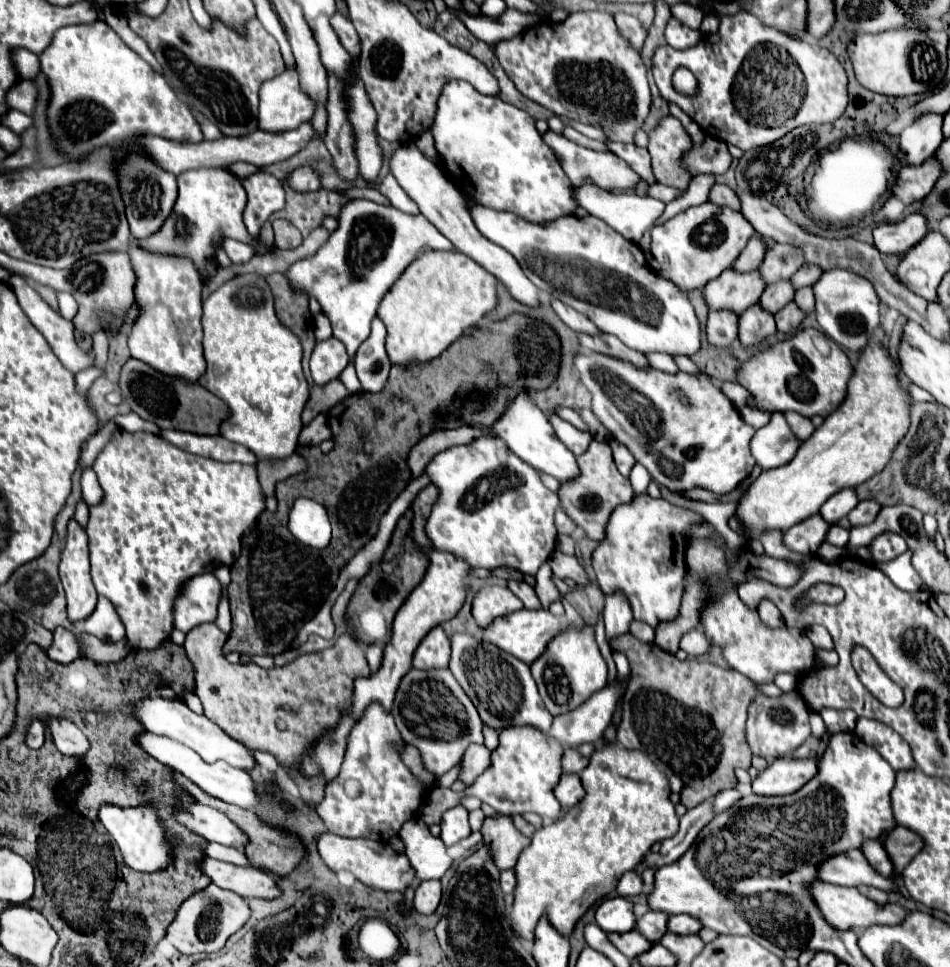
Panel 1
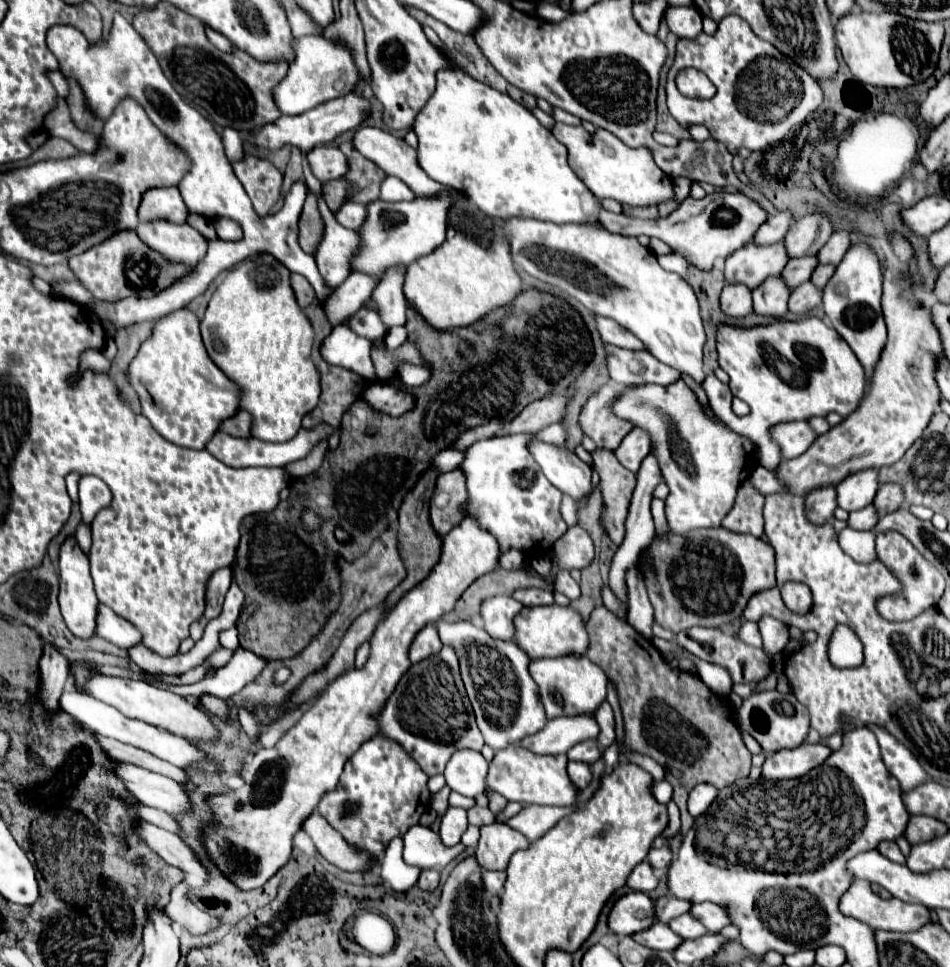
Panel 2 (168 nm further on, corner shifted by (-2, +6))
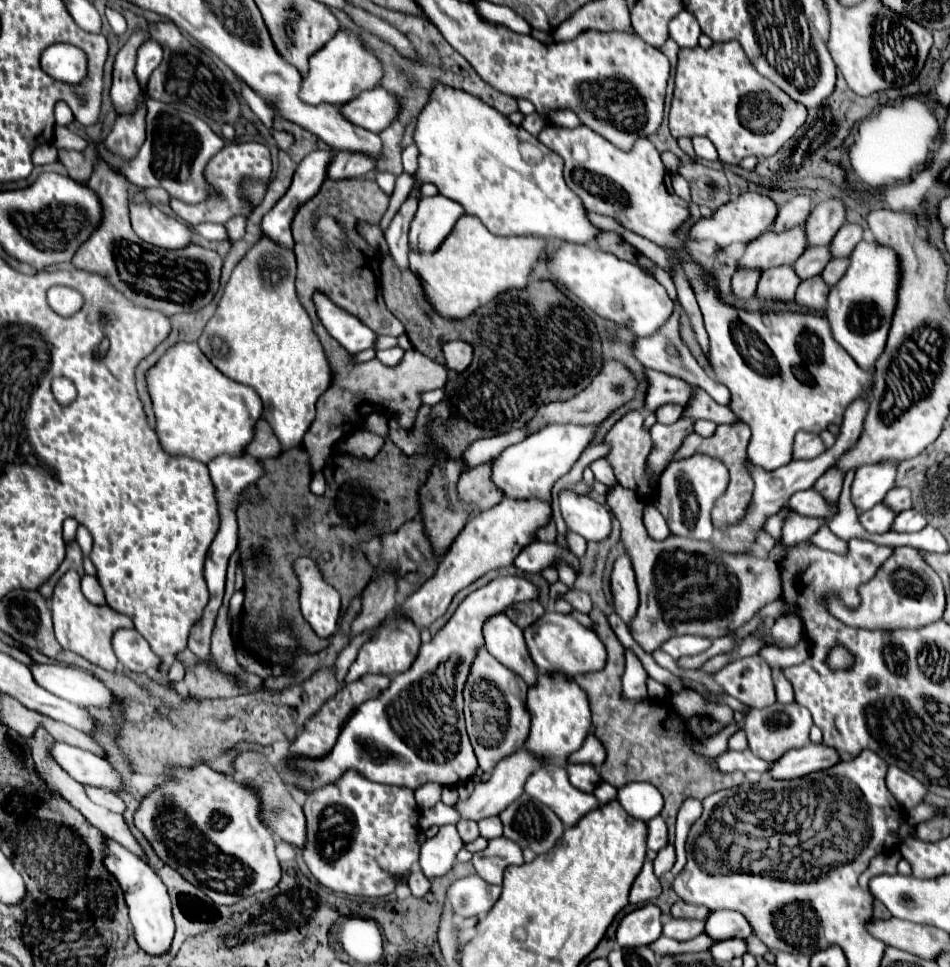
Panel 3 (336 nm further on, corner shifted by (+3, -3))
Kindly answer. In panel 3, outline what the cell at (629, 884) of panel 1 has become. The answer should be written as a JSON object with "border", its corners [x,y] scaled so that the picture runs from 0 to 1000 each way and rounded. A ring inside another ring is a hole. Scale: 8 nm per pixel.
{"border":[[[679,889],[673,906],[668,908],[664,922],[662,922],[662,933],[664,935],[677,935],[683,933],[687,929],[692,929],[696,925],[696,914],[692,910],[692,906],[687,904],[687,896],[685,889]]]}

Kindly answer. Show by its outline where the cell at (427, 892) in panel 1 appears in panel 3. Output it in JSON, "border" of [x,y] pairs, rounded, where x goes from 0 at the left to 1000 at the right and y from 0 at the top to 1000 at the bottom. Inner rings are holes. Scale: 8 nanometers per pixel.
{"border":[[[437,898],[433,904],[431,904],[431,918],[433,918],[433,925],[435,927],[439,927],[439,929],[445,929],[449,922],[452,922],[452,918],[454,918],[454,912],[447,908],[447,904],[441,900],[441,898]]]}

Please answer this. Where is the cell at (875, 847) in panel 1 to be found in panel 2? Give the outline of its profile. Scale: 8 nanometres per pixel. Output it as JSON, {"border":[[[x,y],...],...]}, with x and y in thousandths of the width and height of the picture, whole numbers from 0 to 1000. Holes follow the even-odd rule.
{"border":[[[928,870],[928,874],[924,874],[924,880],[941,892],[954,892],[954,886],[947,882],[947,878],[941,870]]]}

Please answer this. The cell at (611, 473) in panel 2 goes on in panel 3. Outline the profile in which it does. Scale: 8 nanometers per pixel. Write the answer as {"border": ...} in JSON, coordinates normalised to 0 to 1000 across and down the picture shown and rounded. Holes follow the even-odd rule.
{"border":[[[647,501],[639,507],[639,521],[654,542],[654,560],[671,596],[675,625],[671,637],[664,643],[664,656],[679,674],[687,674],[696,668],[696,664],[721,654],[738,656],[748,662],[772,656],[776,649],[788,643],[799,633],[799,629],[822,616],[820,589],[814,579],[797,577],[795,573],[755,573],[755,569],[751,569],[751,560],[717,556],[717,554],[692,560],[681,554],[681,548],[677,544],[679,519],[671,513],[668,507],[662,507],[654,501]]]}

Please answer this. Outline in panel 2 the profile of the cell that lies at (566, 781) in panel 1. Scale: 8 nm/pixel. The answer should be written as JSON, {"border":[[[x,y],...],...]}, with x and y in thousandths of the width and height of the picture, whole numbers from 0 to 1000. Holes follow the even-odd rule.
{"border":[[[600,787],[600,789],[598,789],[598,801],[600,801],[602,810],[604,810],[608,816],[619,814],[619,810],[621,810],[621,806],[623,806],[621,791],[619,791],[619,789],[613,789],[613,787]]]}

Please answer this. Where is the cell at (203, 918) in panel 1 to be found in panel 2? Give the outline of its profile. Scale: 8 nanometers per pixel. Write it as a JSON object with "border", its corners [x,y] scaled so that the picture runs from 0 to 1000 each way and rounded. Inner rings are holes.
{"border":[[[189,913],[189,915],[185,915],[181,919],[179,934],[175,936],[175,944],[181,948],[181,952],[194,957],[204,967],[213,967],[213,965],[219,965],[221,961],[227,961],[229,959],[229,950],[223,950],[215,942],[206,940],[198,932],[196,923],[198,923],[198,915],[196,913]]]}

